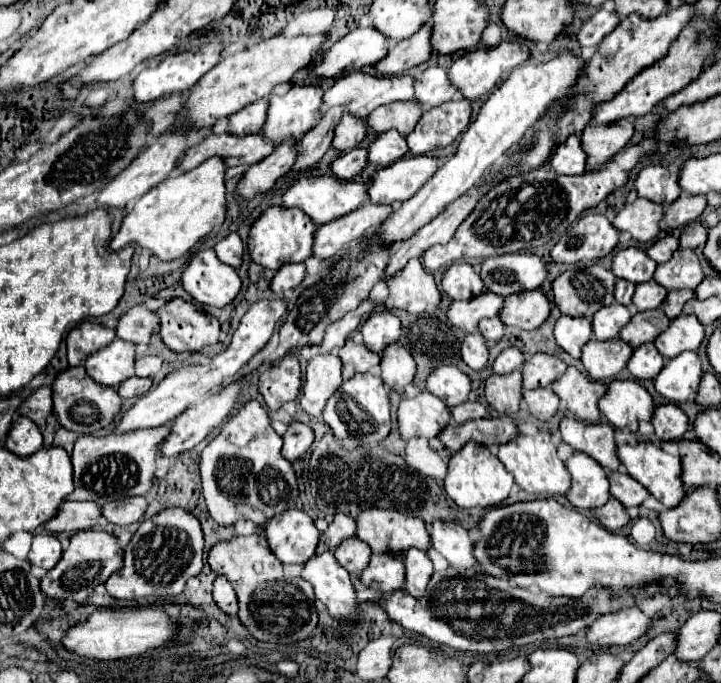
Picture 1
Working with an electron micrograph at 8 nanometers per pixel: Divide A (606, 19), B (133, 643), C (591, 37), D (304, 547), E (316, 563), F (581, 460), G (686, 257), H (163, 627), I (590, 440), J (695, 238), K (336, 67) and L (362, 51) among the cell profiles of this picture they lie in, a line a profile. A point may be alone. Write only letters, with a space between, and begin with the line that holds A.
A C
B H
D
E
F
G
I
J
K L

